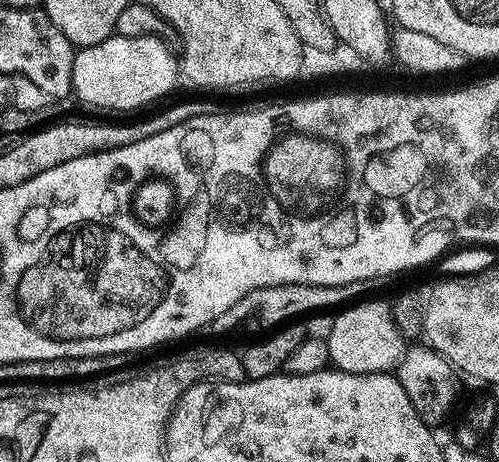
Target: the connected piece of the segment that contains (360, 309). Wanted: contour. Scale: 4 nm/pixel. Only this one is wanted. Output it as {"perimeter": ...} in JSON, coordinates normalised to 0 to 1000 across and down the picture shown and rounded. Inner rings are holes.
{"perimeter":[[[729,645],[675,673],[665,712],[653,719],[663,794],[701,810],[784,807],[808,777],[814,734],[792,703],[784,656]]]}

